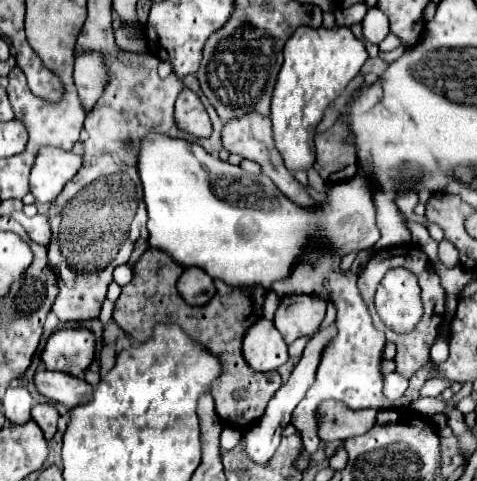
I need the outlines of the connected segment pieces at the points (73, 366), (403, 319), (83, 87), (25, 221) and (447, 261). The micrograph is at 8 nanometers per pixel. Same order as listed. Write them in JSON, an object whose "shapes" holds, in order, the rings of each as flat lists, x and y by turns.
{"shapes":[[[60,328,56,330,42,352,48,370,66,370,72,376,84,372,96,352,96,338,88,328]],[[406,268,388,270,382,286,378,286,376,308,388,328,396,332,410,332,422,316,420,286,416,276,412,276]],[[94,50,80,52,76,56,74,82,76,82,78,94,82,98,86,112,90,112,92,106,102,96,106,84,110,82,110,74,108,74,108,66,106,66,104,56,100,52,94,52]],[[12,212,12,218,24,226,24,230,28,232,28,236,36,242,36,244,42,244,42,246,48,246,48,240,50,240,50,226,48,226,48,220,46,216,42,214,36,214,32,218,26,218,24,212]],[[442,240,442,242,438,244,438,258,442,260,442,264,444,264,446,268,458,266,458,252,456,252,456,248,454,248,448,240]]]}

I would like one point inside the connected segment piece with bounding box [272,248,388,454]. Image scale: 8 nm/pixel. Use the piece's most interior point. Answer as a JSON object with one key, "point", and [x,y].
{"point":[349,371]}

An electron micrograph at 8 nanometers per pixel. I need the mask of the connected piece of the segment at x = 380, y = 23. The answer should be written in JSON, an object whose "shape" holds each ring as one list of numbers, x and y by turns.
{"shape":[[370,8,362,20,362,34,365,42,378,45,388,34,388,18,378,8]]}

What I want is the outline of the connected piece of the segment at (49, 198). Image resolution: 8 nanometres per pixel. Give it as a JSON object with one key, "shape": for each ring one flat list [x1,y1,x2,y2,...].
{"shape":[[54,146,40,148,32,172,30,172,30,192,36,202,50,204,62,192,68,180,74,178,82,158,74,152,66,152]]}

